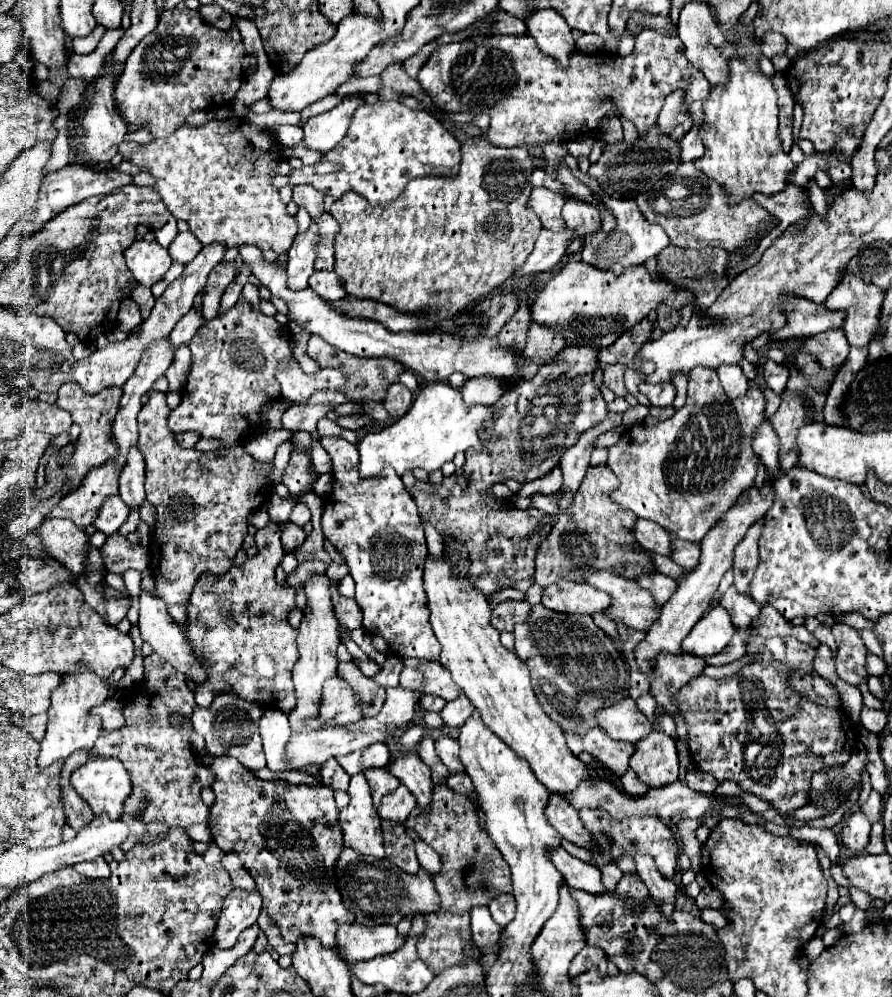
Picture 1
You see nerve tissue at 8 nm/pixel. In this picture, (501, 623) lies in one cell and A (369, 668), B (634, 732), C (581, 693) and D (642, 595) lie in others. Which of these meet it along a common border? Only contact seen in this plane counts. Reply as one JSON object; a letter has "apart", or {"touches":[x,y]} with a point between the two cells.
{"A":"apart","B":"apart","C":{"touches":[519,623]},"D":"apart"}

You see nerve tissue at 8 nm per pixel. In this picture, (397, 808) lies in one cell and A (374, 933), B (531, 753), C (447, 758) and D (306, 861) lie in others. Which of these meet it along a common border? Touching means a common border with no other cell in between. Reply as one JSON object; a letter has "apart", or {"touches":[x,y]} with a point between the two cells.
{"A":"apart","B":"apart","C":"apart","D":"apart"}

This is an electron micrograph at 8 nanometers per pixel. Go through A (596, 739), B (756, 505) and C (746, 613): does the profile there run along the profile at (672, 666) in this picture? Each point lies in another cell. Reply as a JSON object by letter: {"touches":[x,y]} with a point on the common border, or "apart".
{"A":"apart","B":{"touches":[658,656]},"C":"apart"}

